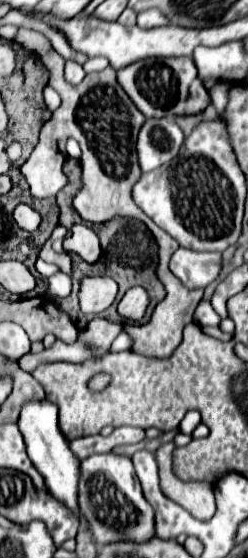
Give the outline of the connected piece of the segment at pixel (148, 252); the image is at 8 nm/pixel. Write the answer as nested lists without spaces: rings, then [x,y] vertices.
[[[115,218],[113,220],[113,228],[97,228],[95,226],[95,232],[97,232],[97,236],[101,240],[101,260],[97,260],[95,264],[87,264],[87,262],[81,262],[81,260],[73,262],[73,274],[75,274],[73,292],[67,298],[57,300],[57,306],[63,312],[67,312],[77,326],[81,326],[81,310],[79,310],[79,304],[77,304],[79,282],[81,282],[81,278],[91,276],[91,274],[103,274],[103,276],[111,276],[113,280],[117,280],[117,284],[119,284],[119,298],[121,298],[121,294],[125,290],[129,290],[133,286],[143,286],[149,292],[149,296],[151,296],[151,304],[149,304],[149,310],[147,310],[147,314],[151,316],[153,308],[167,294],[163,284],[161,284],[161,280],[157,278],[157,264],[159,264],[157,250],[159,248],[157,248],[157,242],[155,242],[153,234],[149,232],[149,228],[143,222],[131,220],[131,218]]]

